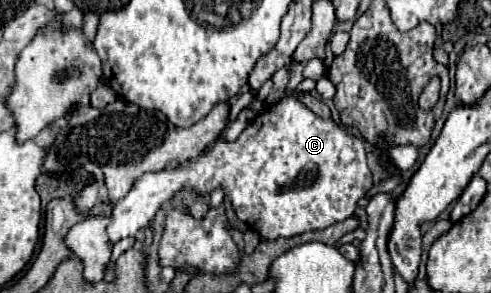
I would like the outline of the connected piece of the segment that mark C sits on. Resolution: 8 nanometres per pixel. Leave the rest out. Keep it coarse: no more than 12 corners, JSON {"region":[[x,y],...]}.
{"region":[[282,97],[236,143],[142,175],[114,245],[218,185],[262,239],[352,217],[362,139]]}

